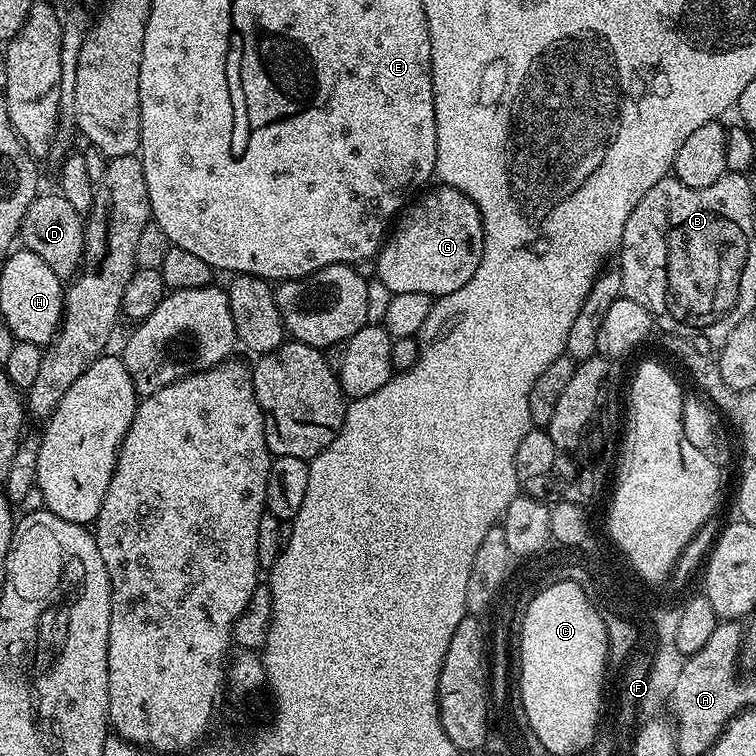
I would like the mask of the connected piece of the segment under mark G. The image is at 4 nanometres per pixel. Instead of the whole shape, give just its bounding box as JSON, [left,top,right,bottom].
[374,187,484,298]

